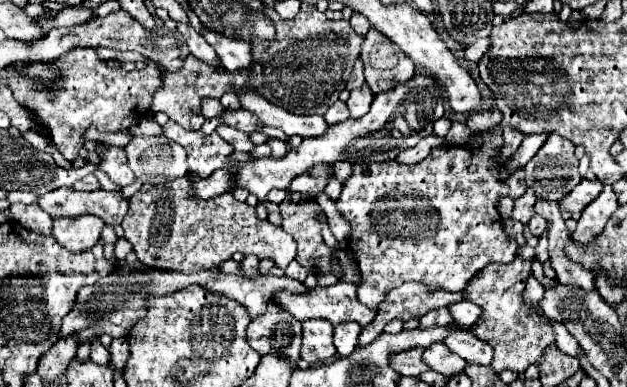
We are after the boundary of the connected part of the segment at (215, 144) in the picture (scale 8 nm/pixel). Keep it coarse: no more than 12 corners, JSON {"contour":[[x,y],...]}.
{"contour":[[169,120],[163,134],[187,152],[189,172],[209,178],[239,162],[217,132],[191,132]]}

